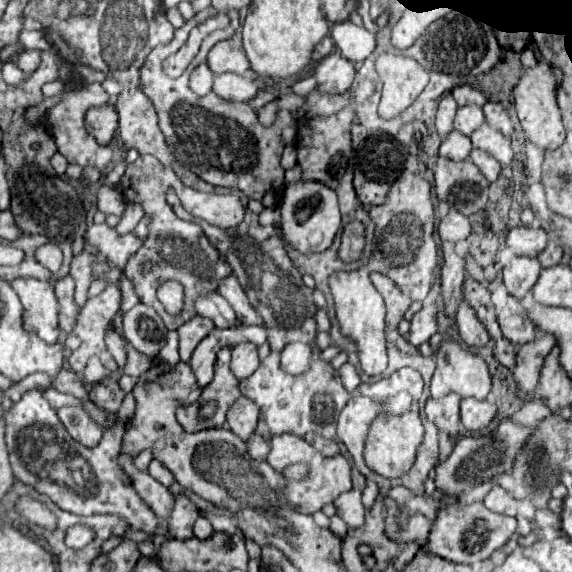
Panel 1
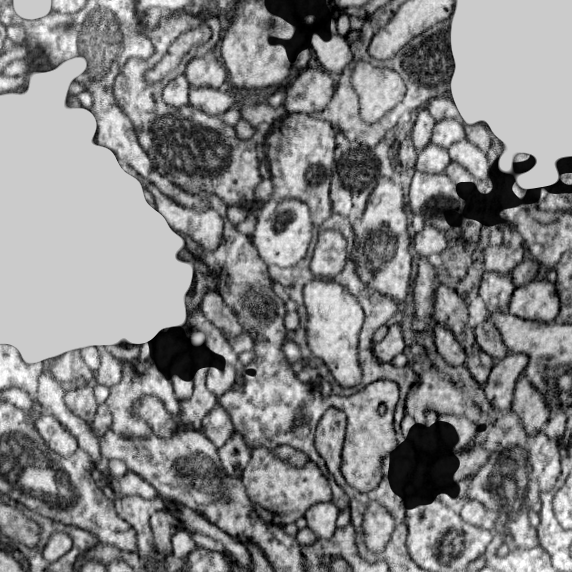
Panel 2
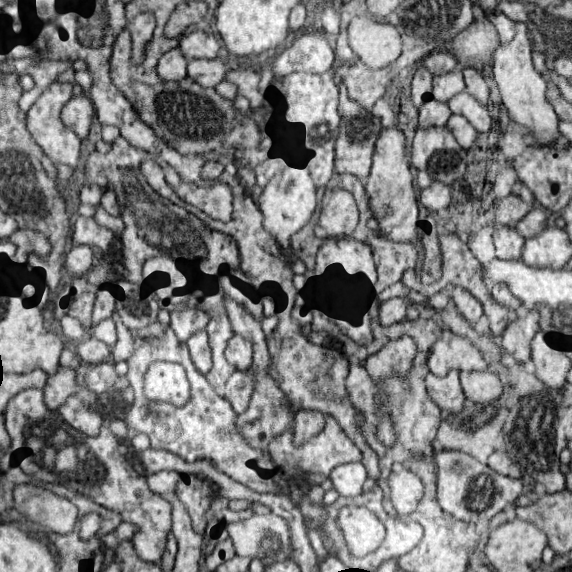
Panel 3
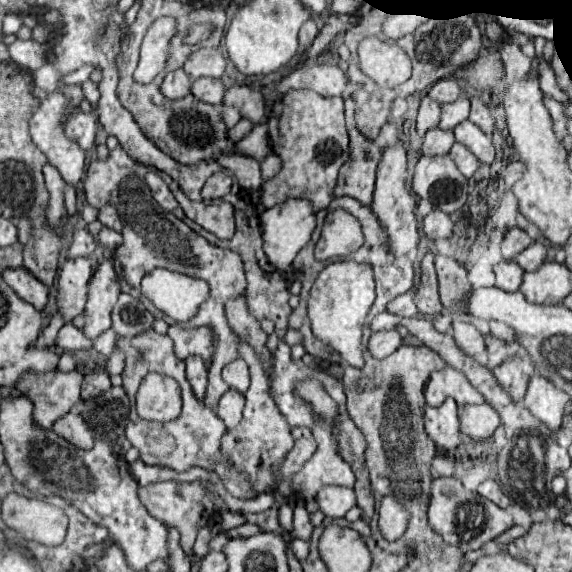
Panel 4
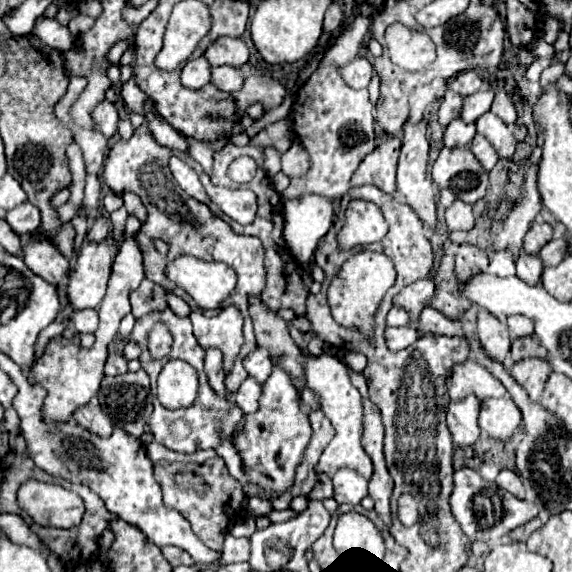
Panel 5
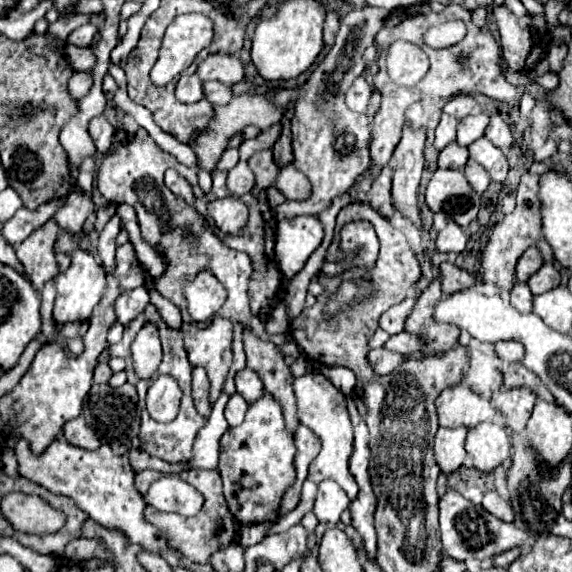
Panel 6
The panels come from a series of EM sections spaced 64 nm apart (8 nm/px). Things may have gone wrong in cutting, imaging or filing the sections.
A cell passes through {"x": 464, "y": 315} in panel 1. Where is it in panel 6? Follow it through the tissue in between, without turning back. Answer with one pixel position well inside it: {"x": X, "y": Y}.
{"x": 485, "y": 377}

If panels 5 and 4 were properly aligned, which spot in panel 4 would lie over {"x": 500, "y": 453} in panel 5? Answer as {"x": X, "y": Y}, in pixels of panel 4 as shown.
{"x": 481, "y": 462}

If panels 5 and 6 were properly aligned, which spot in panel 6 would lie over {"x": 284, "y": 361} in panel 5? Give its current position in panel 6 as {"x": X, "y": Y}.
{"x": 273, "y": 378}

